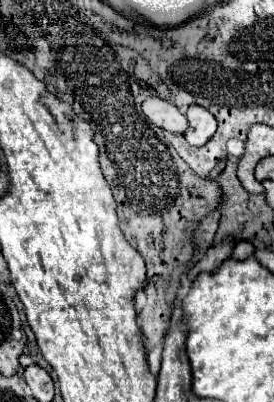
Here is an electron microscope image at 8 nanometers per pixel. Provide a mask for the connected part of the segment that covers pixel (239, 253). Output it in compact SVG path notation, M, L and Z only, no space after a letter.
M239 241L239 243L235 243L235 249L233 249L231 257L233 257L233 259L237 259L237 261L245 261L247 257L251 257L251 255L253 255L253 251L255 251L255 247L253 247L251 243Z

